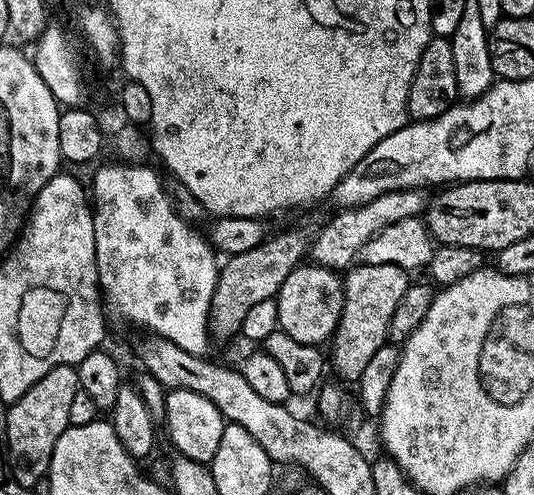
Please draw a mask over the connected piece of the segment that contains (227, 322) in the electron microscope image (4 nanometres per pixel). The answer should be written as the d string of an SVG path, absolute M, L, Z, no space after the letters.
M284 230L281 234L273 233L264 239L258 248L250 248L250 252L231 255L228 263L220 266L220 274L216 278L214 296L208 313L208 329L211 337L220 342L227 338L237 337L242 328L242 320L250 312L253 304L258 300L275 298L276 293L282 288L282 280L290 276L294 267L301 265L300 258L309 253L310 234L304 230Z

